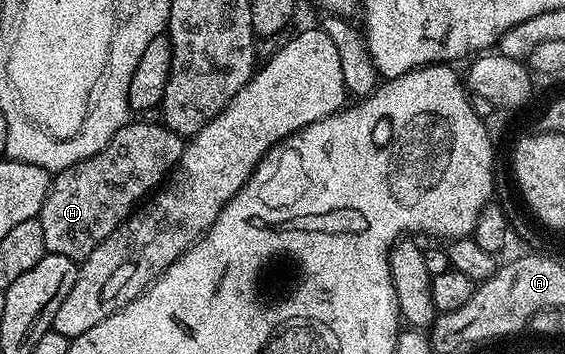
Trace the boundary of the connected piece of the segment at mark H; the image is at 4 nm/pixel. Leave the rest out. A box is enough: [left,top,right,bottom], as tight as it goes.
[38,119,186,263]

